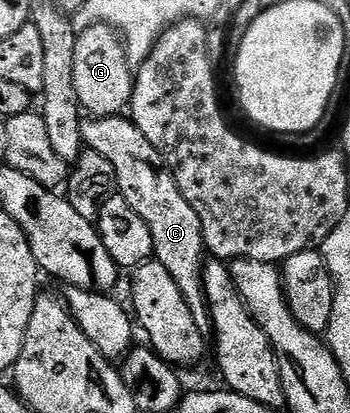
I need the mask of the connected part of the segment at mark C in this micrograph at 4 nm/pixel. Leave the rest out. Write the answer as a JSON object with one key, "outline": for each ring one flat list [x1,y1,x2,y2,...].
{"outline":[[116,116,114,118,92,118,88,117,83,123,83,145,93,152,101,152,109,164,113,164,115,169,115,184,118,193,149,224,149,236,153,236,153,258,154,261,165,264,169,276,177,283,177,288,181,288,181,296,185,296,185,304,189,304,189,312,193,312,193,320,197,320,197,328,207,332,211,330,211,313,207,311,207,297,203,291,203,263,205,261,205,247,203,245,203,229,201,220,197,212,193,212,193,204,181,196,181,188,177,188,175,177,171,174,171,169,167,167,167,161,145,140,145,135,141,133,141,128,137,128,135,123,127,116]]}

